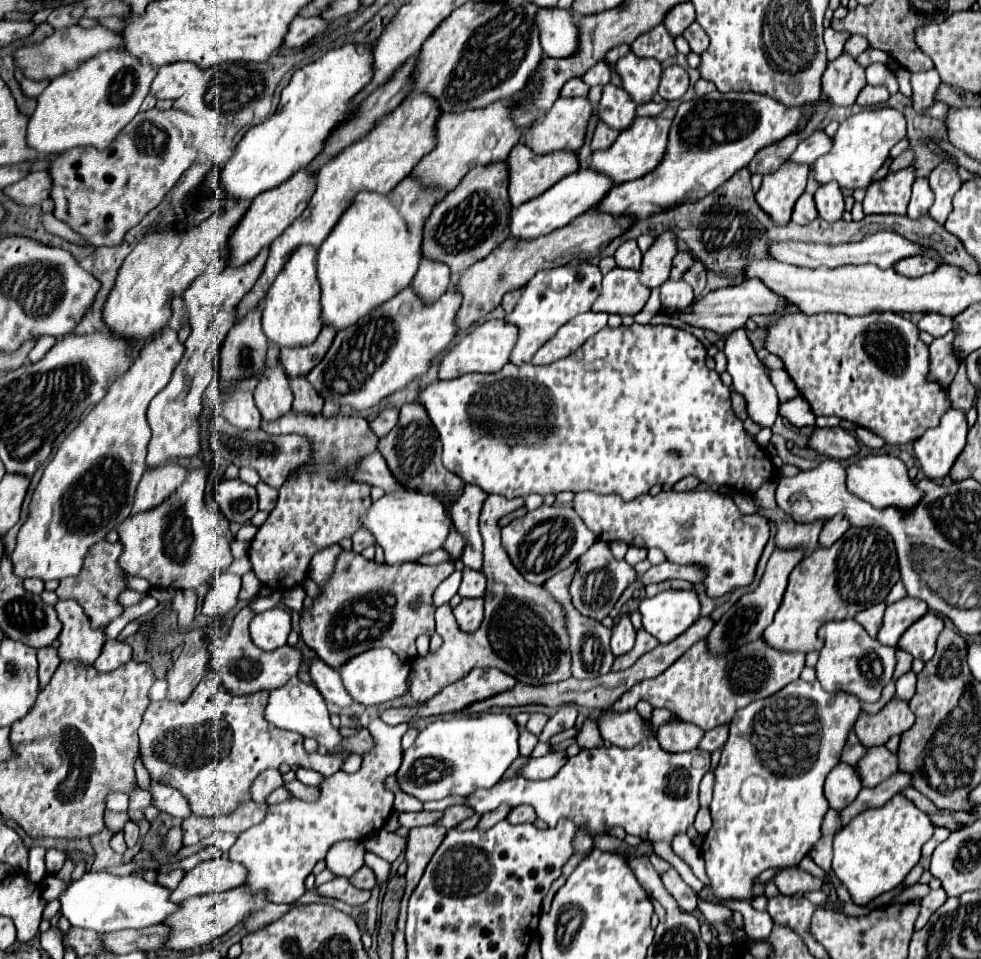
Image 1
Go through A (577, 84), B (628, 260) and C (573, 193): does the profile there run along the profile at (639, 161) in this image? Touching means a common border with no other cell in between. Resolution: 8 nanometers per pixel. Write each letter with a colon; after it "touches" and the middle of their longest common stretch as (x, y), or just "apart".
A: apart
B: apart
C: touches (601, 174)

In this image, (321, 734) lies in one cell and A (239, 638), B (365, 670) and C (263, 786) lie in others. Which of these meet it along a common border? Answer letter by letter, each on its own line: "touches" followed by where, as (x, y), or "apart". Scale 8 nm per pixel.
A: touches (284, 684)
B: apart
C: apart

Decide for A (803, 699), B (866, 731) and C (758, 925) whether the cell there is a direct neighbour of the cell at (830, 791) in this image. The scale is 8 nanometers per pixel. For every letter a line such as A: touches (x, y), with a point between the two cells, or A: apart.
A: touches (824, 784)
B: apart
C: apart

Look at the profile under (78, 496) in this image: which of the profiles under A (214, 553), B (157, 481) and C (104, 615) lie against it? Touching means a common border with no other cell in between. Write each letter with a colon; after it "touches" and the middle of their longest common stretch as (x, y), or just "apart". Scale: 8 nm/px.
A: touches (123, 522)
B: touches (135, 492)
C: touches (84, 561)

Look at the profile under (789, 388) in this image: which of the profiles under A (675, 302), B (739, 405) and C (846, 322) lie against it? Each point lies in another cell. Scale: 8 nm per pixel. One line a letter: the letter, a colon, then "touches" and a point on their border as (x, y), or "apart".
A: apart
B: apart
C: touches (792, 380)

